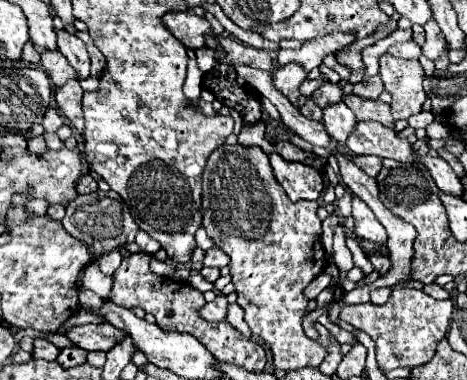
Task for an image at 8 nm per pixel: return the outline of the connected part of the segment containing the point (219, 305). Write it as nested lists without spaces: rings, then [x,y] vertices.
[[[223,294],[217,296],[213,302],[207,302],[205,308],[199,310],[199,316],[207,322],[221,322],[225,320],[225,314],[227,314],[227,298]]]

